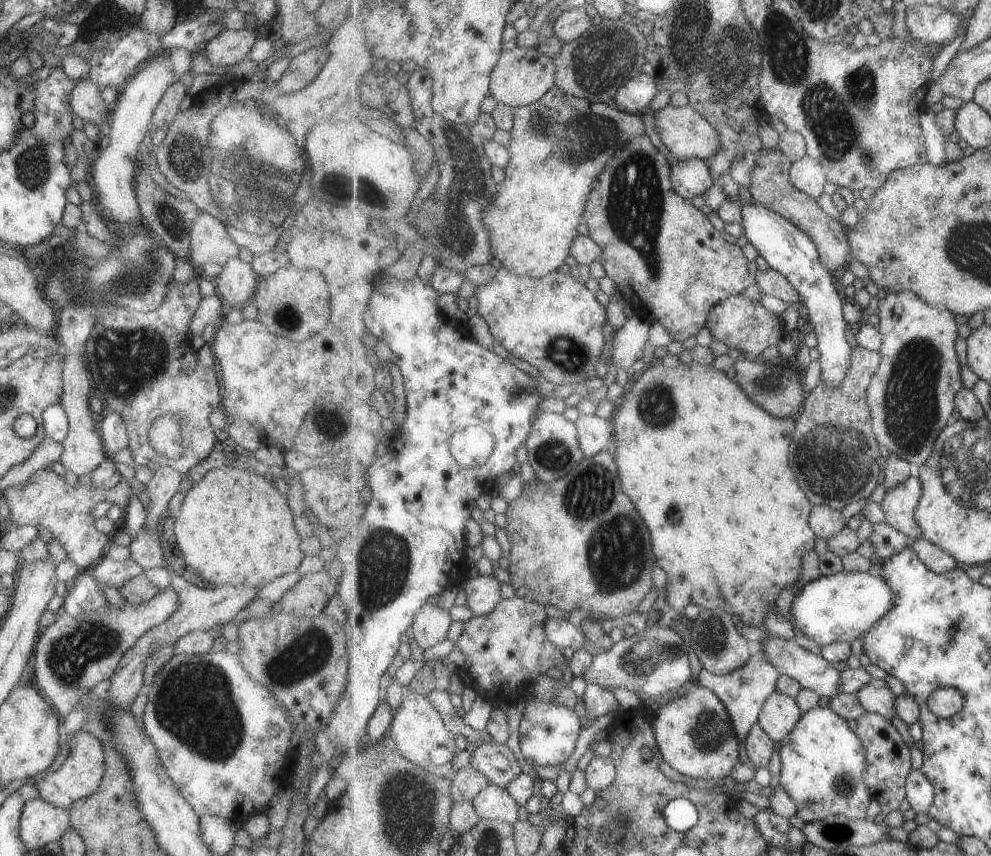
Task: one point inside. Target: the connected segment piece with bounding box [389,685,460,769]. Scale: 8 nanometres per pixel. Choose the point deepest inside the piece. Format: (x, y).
(418, 728)

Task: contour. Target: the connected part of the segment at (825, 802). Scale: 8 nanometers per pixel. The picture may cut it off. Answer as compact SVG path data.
M830 706L817 707L805 714L794 733L782 743L783 768L777 783L796 800L798 816L808 823L825 820L831 815L870 818L868 806L873 797L865 782L867 749L855 726Z

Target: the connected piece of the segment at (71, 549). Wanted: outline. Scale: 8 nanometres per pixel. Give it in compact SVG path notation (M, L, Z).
M45 469L36 472L33 476L30 484L26 485L23 490L17 487L9 487L5 490L4 496L10 507L10 518L17 525L29 525L36 528L41 526L50 531L68 552L69 558L78 564L78 567L93 566L103 556L101 551L109 540L103 532L95 528L95 519L91 516L91 509L98 501L107 501L126 510L135 492L138 491L135 487L130 487L125 479L115 488L102 489L80 484L72 487L63 476Z

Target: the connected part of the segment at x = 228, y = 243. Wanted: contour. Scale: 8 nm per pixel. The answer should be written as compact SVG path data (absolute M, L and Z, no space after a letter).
M200 212L191 227L190 263L201 269L207 263L216 263L221 267L230 258L239 256L238 247L226 231L225 224L214 216Z

